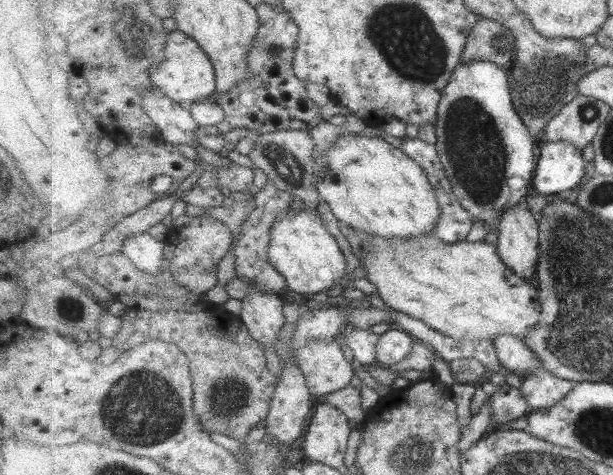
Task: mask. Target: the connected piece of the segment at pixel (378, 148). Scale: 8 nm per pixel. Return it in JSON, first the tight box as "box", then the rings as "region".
{"box":[316,133,442,239],"region":[[[368,133],[339,135],[326,150],[328,169],[320,174],[316,182],[321,198],[330,207],[339,223],[378,237],[415,239],[419,235],[431,235],[442,215],[438,195],[430,183],[425,169],[401,147],[395,148],[381,137]]]}

